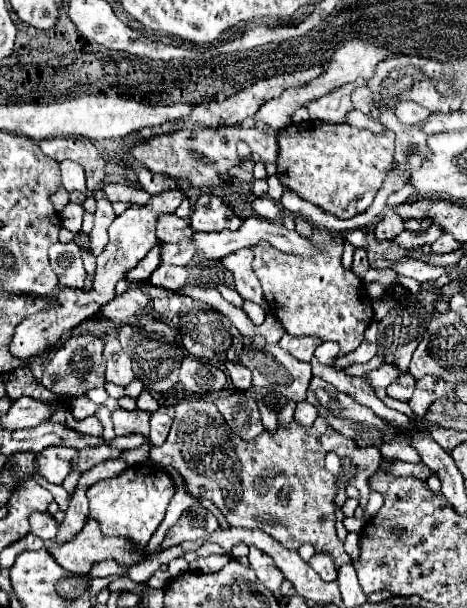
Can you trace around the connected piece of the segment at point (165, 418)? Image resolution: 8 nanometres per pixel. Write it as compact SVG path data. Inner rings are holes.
M162 405L160 409L156 409L150 417L150 443L154 447L162 445L166 441L166 435L170 431L172 425L172 407L170 405Z

